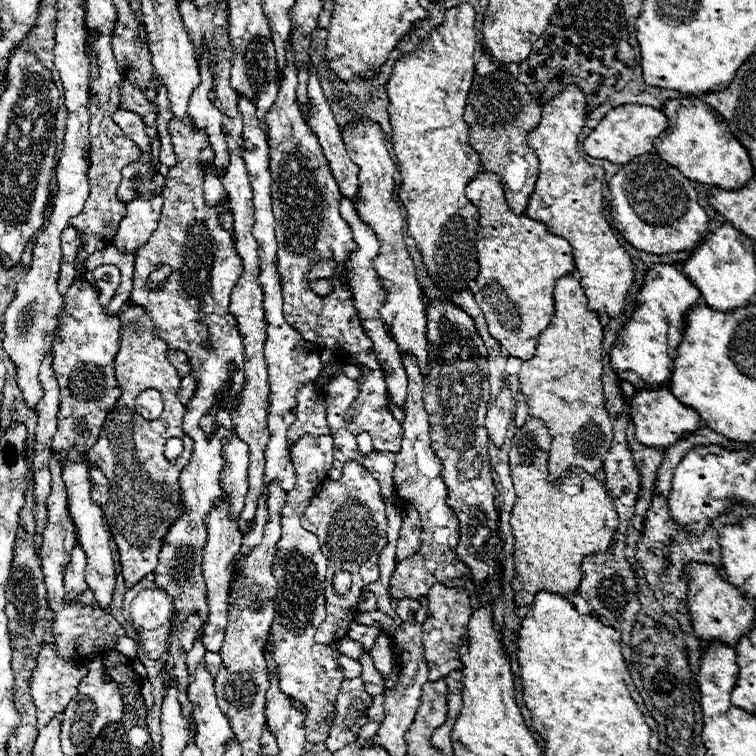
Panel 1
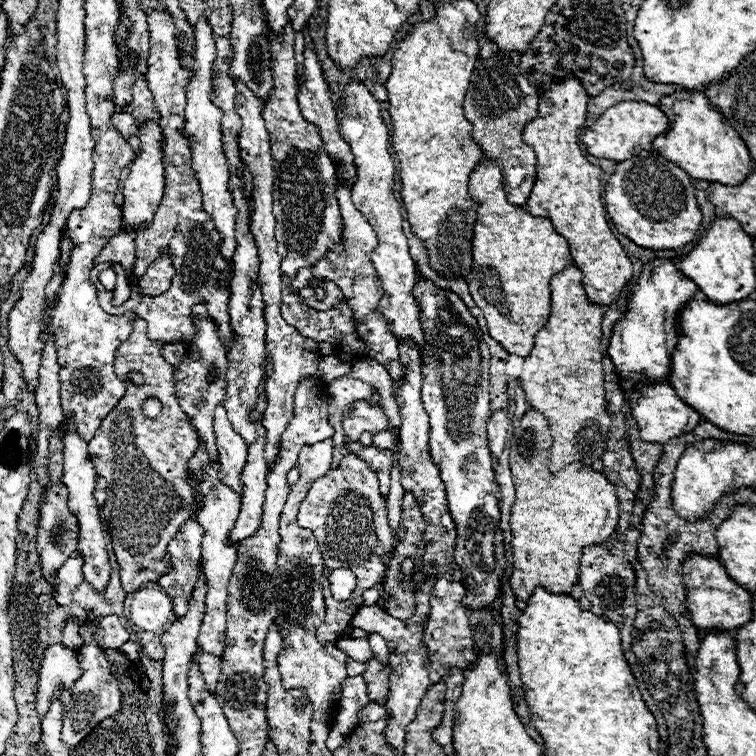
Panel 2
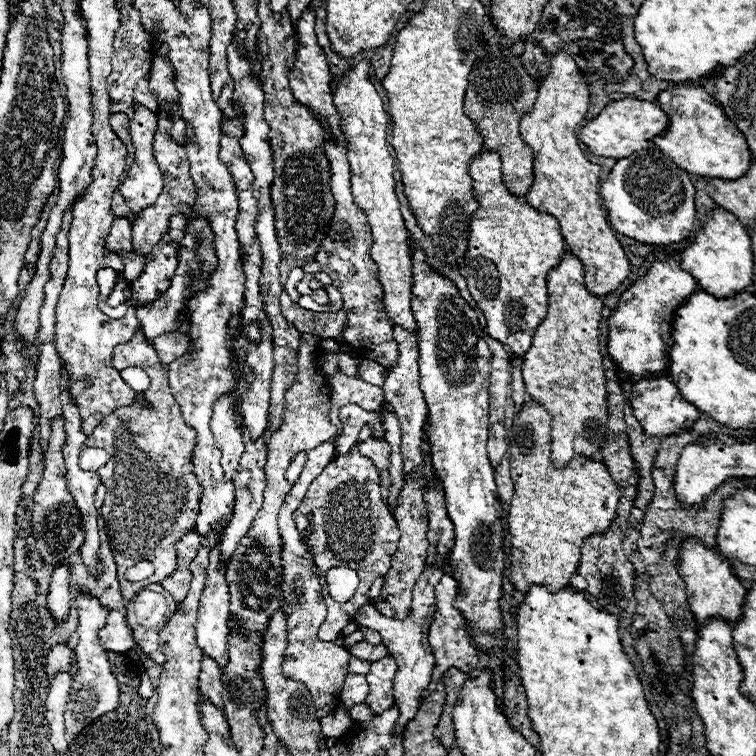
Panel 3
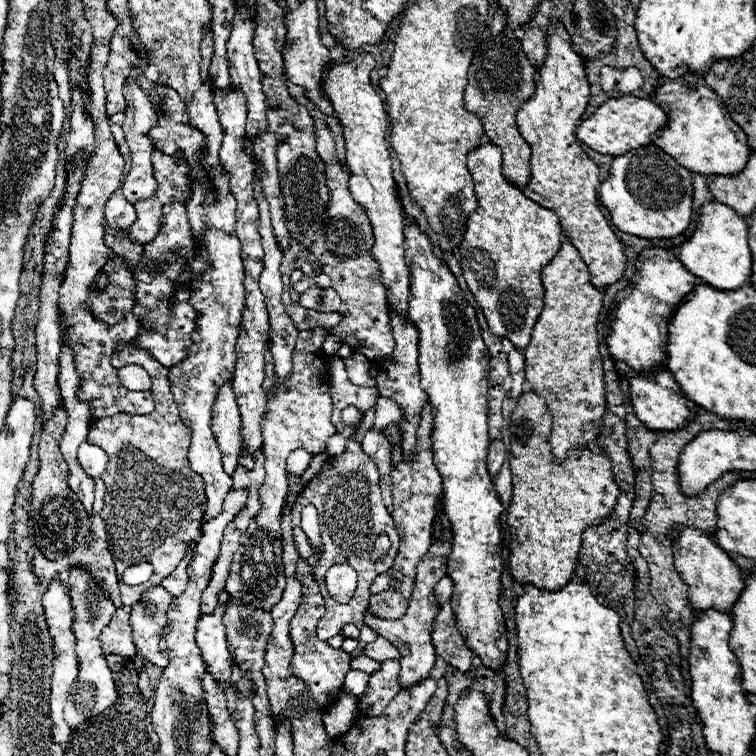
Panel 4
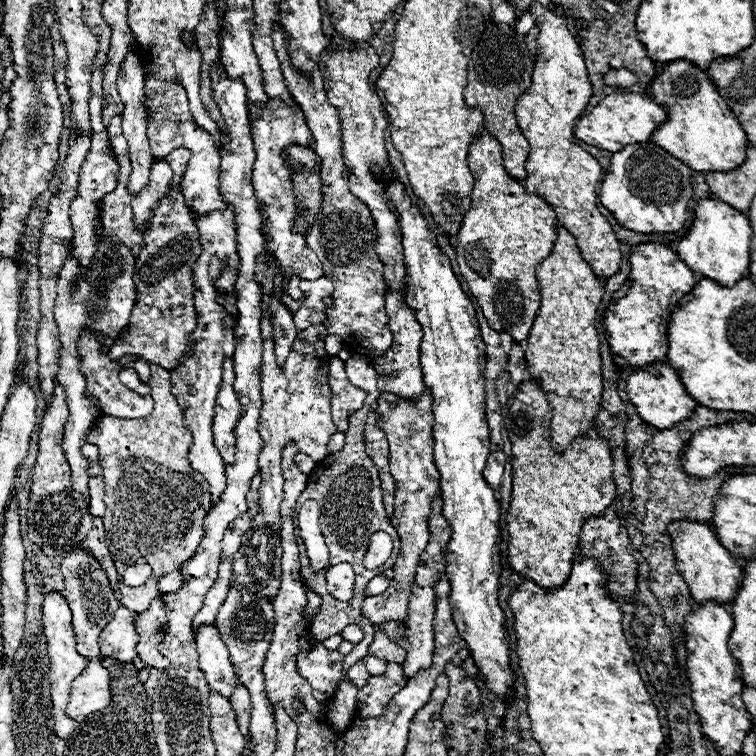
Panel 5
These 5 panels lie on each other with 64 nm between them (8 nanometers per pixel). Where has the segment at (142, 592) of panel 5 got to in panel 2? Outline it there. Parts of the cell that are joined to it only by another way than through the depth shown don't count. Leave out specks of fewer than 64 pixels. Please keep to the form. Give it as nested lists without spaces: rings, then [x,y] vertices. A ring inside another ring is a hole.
[[[138,316],[132,336],[116,350],[114,370],[122,380],[126,380],[128,370],[138,370],[144,374],[146,384],[138,388],[128,382],[128,394],[120,400],[120,406],[102,420],[96,436],[88,442],[88,452],[100,456],[94,468],[110,486],[102,506],[102,518],[120,566],[122,588],[126,594],[132,594],[142,588],[142,584],[158,582],[160,576],[172,570],[168,544],[194,514],[196,504],[186,466],[198,450],[198,436],[174,396],[174,366],[160,356],[160,342],[146,338],[146,322]],[[148,398],[158,398],[162,404],[162,412],[156,418],[146,418],[142,412],[142,404]],[[140,566],[146,566],[146,570],[138,572]]]

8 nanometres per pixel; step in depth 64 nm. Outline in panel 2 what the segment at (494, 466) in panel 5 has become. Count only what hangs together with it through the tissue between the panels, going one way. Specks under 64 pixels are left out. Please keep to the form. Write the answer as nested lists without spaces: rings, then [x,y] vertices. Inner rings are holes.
[[[508,408],[500,410],[500,412],[492,412],[492,416],[488,420],[488,448],[490,448],[490,454],[494,460],[498,460],[506,448],[508,424],[510,424]]]

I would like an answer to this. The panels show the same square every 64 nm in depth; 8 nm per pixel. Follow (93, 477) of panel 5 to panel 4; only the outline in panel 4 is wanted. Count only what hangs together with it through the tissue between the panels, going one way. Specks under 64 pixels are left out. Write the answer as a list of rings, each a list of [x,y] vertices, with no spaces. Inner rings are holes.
[[[98,478],[98,480],[96,480],[96,486],[94,486],[94,506],[92,506],[94,514],[98,514],[98,512],[102,510],[102,506],[104,506],[104,494],[106,494],[106,486],[104,486],[104,482]]]

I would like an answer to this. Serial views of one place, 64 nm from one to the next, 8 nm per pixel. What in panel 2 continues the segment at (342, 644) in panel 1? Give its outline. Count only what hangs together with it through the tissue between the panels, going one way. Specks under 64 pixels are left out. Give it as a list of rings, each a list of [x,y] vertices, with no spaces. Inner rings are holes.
[[[338,640],[336,646],[340,646],[340,650],[344,650],[352,660],[366,662],[366,660],[374,658],[372,648],[368,646],[366,640]]]

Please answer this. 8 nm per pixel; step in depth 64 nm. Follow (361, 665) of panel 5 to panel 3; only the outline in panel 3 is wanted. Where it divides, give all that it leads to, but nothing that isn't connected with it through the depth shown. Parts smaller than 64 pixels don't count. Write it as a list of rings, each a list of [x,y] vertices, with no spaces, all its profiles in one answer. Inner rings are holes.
[[[348,674],[346,682],[342,686],[342,694],[340,694],[344,706],[352,708],[354,704],[362,704],[366,694],[368,694],[366,676],[364,674]]]

